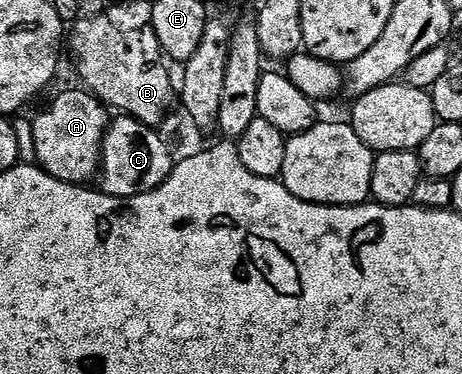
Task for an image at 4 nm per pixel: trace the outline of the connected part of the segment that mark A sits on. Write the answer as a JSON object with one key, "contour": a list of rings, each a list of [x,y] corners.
{"contour":[[[84,88],[65,90],[38,118],[32,119],[35,132],[36,165],[55,180],[70,182],[76,186],[92,183],[101,169],[101,146],[111,121],[110,111]]]}

